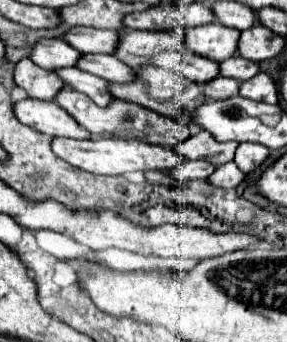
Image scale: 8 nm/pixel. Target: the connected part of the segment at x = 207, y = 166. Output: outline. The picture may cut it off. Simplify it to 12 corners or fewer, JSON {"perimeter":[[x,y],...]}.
{"perimeter":[[182,161],[172,177],[180,183],[208,179],[216,167],[208,161]]}

